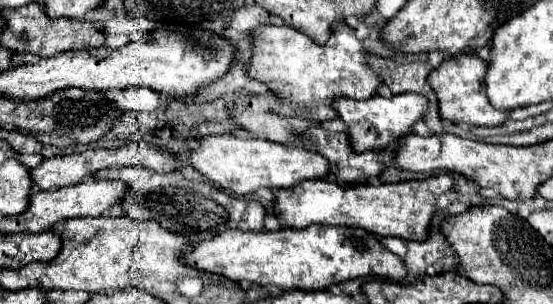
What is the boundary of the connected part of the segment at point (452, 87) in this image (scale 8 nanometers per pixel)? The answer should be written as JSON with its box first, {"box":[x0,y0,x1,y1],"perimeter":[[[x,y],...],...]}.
{"box":[428,54,508,126],"perimeter":[[[458,54],[454,58],[444,60],[436,70],[428,74],[428,84],[438,96],[438,112],[440,118],[452,124],[472,124],[472,126],[500,126],[508,112],[494,110],[484,92],[484,76],[486,76],[486,62],[480,60],[476,54]]]}

